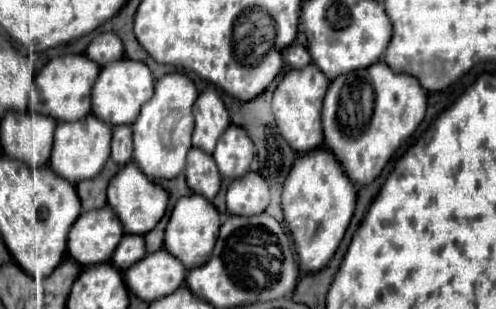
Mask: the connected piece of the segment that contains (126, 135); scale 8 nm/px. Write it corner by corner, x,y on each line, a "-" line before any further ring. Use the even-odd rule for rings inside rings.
121,125
113,129
113,147
111,147
111,159
123,167
133,159
133,137
131,127

